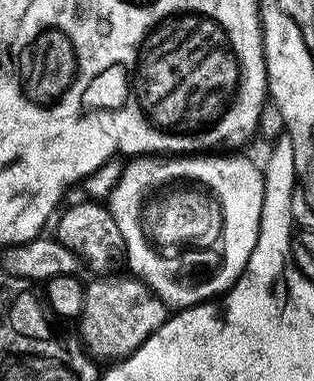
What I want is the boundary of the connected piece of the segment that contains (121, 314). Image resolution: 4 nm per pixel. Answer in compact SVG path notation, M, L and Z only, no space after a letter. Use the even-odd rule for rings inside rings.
M96 277L84 289L78 326L85 349L96 359L123 361L131 357L170 318L170 308L147 284L136 277L120 278Z

